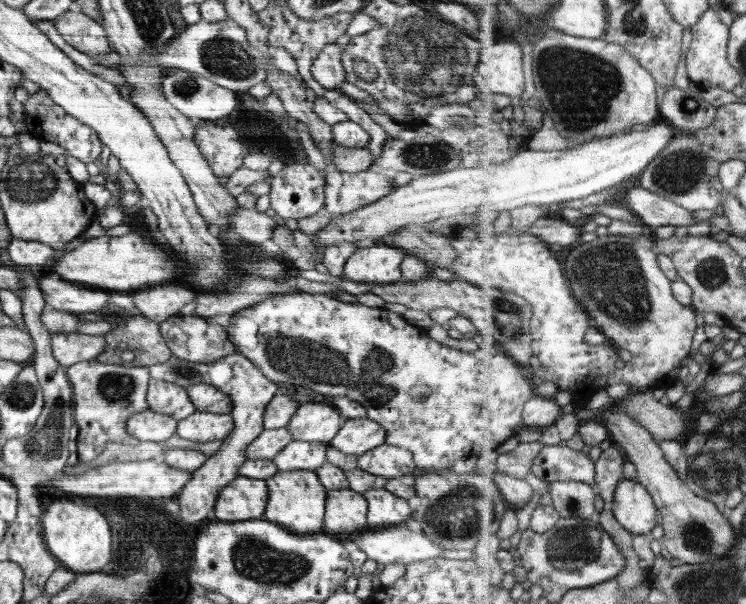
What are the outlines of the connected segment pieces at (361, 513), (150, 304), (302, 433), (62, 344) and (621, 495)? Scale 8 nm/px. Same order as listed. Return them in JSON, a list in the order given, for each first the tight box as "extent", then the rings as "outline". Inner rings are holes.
[{"extent":[323,490,368,532],"outline":[[[329,490],[325,502],[323,532],[352,532],[367,525],[368,501],[363,493],[344,490]]]},{"extent":[133,283,196,323],"outline":[[[167,283],[140,290],[133,296],[133,302],[144,318],[161,323],[179,315],[183,306],[193,301],[195,296],[196,292],[180,283]]]},{"extent":[287,402,344,444],"outline":[[[314,402],[300,405],[287,427],[293,440],[328,444],[343,426],[343,422],[344,418],[334,407]]]},{"extent":[50,334,106,368],"outline":[[[54,334],[50,339],[52,355],[68,368],[73,364],[96,359],[104,353],[106,340],[104,336],[88,336],[88,334]]]},{"extent":[613,479,660,534],"outline":[[[626,479],[620,483],[613,507],[620,522],[636,534],[652,534],[656,531],[660,509],[650,489],[638,479]]]}]

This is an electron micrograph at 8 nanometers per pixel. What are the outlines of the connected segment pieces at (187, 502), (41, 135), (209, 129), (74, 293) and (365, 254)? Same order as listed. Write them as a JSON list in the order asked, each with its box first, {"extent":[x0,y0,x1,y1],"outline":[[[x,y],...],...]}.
[{"extent":[149,353,279,528],"outline":[[[240,353],[225,356],[210,364],[188,362],[172,355],[170,360],[164,364],[153,364],[149,367],[149,375],[151,378],[179,384],[185,388],[191,384],[211,384],[227,394],[232,402],[233,431],[223,440],[219,450],[211,454],[204,464],[193,472],[192,478],[182,487],[176,497],[180,510],[182,510],[180,512],[182,520],[186,524],[200,522],[201,528],[207,521],[217,520],[215,504],[219,492],[228,486],[231,480],[239,476],[239,468],[247,459],[247,447],[265,429],[262,424],[264,423],[264,412],[279,390],[274,381],[267,379],[251,360]]]},{"extent":[23,89,102,164],"outline":[[[39,89],[35,94],[23,102],[25,110],[25,126],[27,131],[38,139],[54,142],[68,150],[70,156],[78,158],[84,164],[96,162],[102,152],[102,141],[96,131],[87,124],[82,124],[77,118],[70,116],[59,104],[56,104],[44,89]]]},{"extent":[194,123,244,180],"outline":[[[214,123],[204,124],[202,127],[196,125],[196,134],[194,137],[195,143],[198,145],[200,152],[204,155],[204,158],[208,161],[213,173],[221,180],[226,176],[232,176],[238,168],[243,164],[244,145],[243,142],[238,141],[238,134],[232,126],[221,127],[214,125]]]},{"extent":[38,276,112,314],"outline":[[[48,276],[39,280],[38,286],[47,304],[52,310],[76,314],[96,313],[106,309],[111,303],[112,293],[96,287],[72,284],[57,277]]]},{"extent":[344,242,406,285],"outline":[[[387,242],[372,247],[358,247],[344,264],[347,280],[372,285],[402,282],[401,264],[406,252]]]}]

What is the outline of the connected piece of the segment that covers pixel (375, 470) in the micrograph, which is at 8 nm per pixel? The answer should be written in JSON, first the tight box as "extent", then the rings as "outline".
{"extent":[357,443,417,479],"outline":[[[388,443],[381,444],[358,457],[357,467],[385,479],[398,478],[402,475],[417,473],[412,452]]]}

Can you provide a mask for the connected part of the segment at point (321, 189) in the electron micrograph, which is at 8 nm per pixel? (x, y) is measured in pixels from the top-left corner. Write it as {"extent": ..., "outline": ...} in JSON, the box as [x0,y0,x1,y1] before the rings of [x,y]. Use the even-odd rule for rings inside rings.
{"extent":[269,161,325,218],"outline":[[[306,161],[306,163],[293,163],[283,166],[283,169],[271,179],[269,192],[270,207],[275,212],[275,218],[306,218],[316,214],[325,206],[325,178],[322,173]]]}

